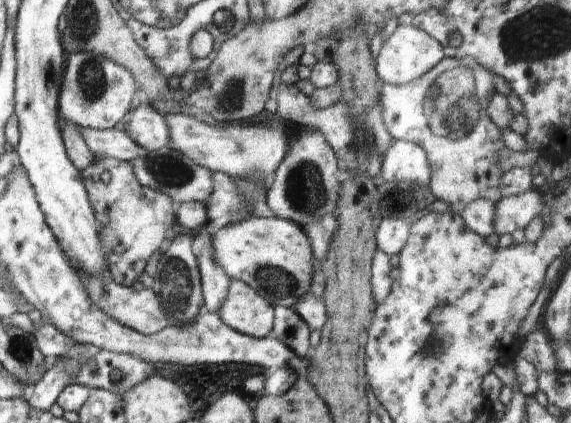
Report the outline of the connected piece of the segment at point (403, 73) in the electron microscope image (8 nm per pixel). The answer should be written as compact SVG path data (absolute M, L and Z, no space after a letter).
M400 23L393 35L382 45L382 50L375 59L375 67L378 79L383 84L394 86L405 85L414 81L414 79L428 74L435 66L440 64L445 54L442 45L433 39L422 29Z

